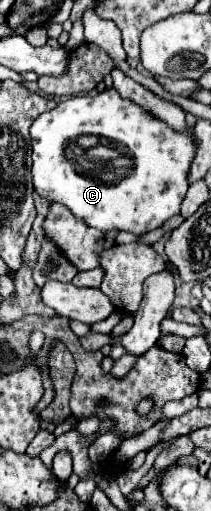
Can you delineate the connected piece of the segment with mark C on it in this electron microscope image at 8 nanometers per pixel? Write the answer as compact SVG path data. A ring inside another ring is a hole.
M115 88L95 96L71 96L59 102L57 108L41 114L31 124L31 150L35 192L49 202L65 204L77 218L103 232L127 230L145 234L159 228L179 212L179 204L189 188L187 172L193 160L191 134L179 134L159 118L147 116L137 104L123 100Z

